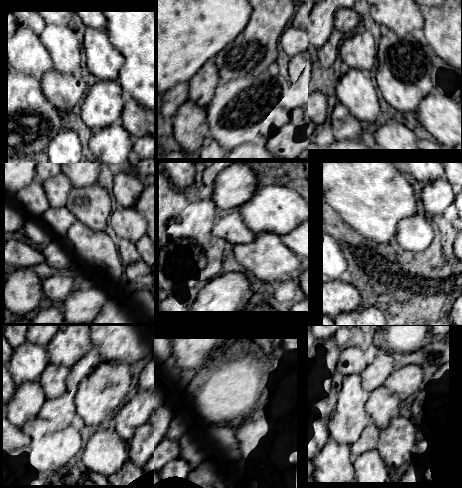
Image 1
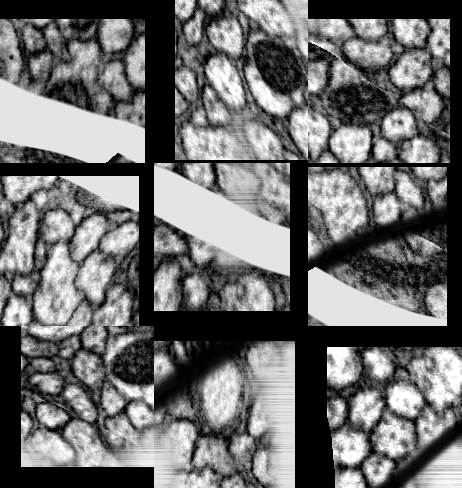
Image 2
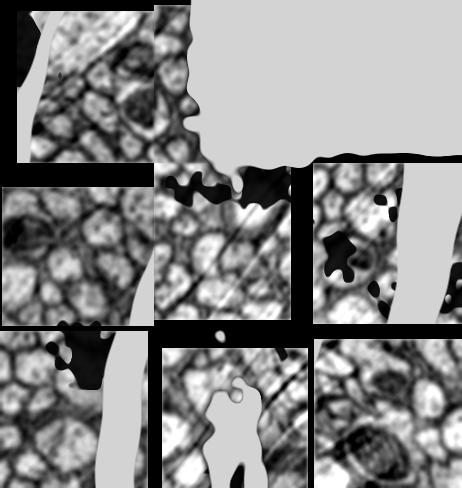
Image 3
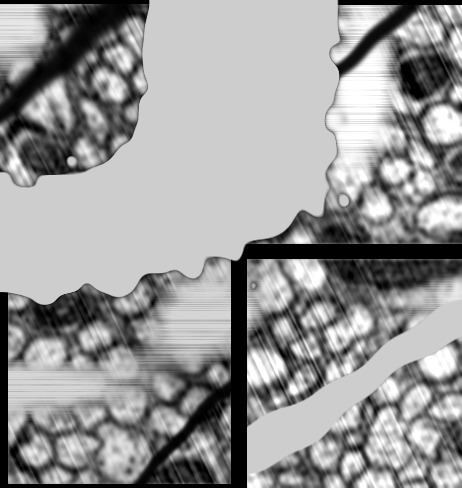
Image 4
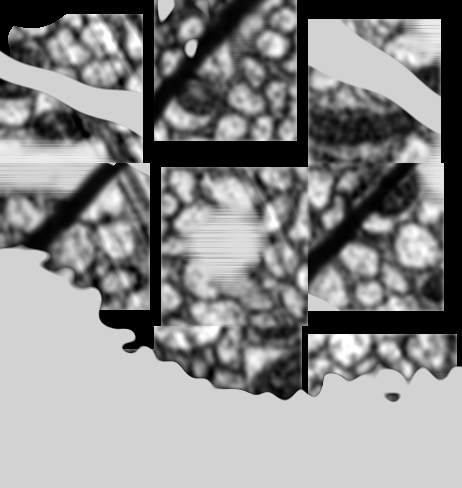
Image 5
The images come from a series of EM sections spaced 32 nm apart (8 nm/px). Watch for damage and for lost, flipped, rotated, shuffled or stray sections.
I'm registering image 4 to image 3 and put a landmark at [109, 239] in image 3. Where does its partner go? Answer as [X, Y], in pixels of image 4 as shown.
[139, 305]

